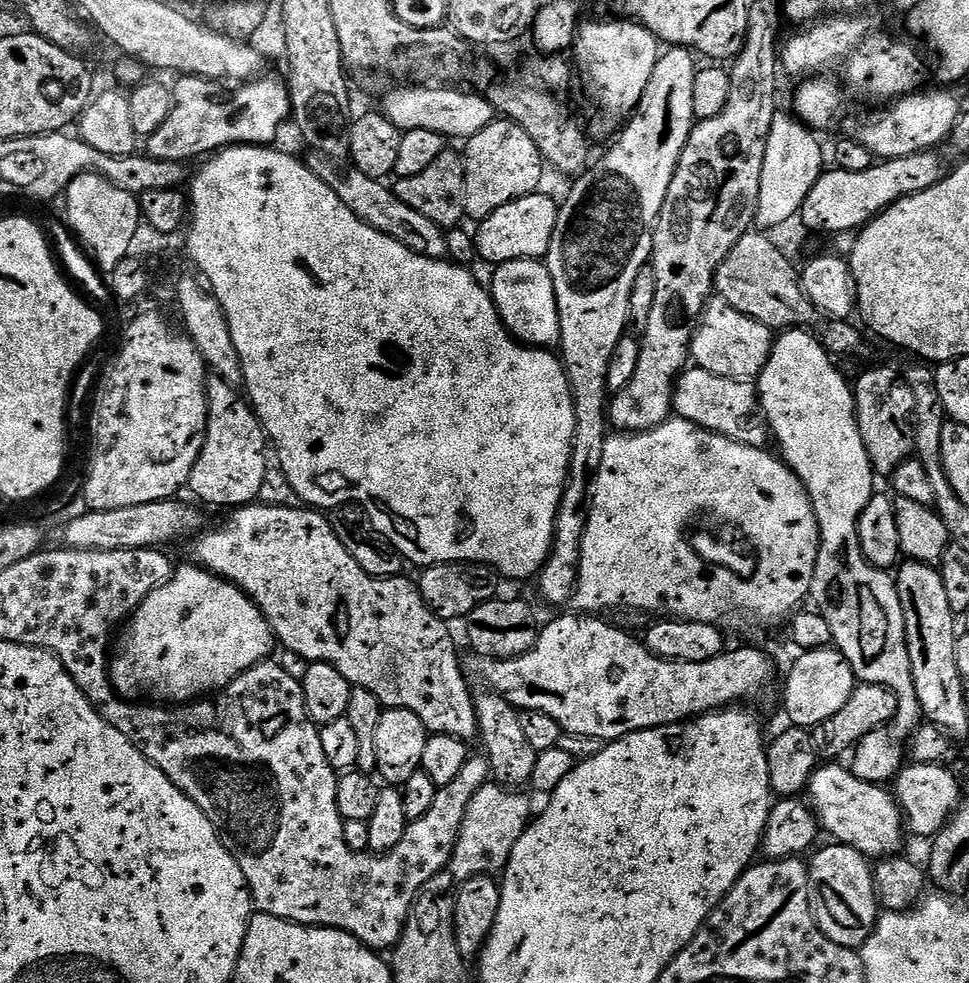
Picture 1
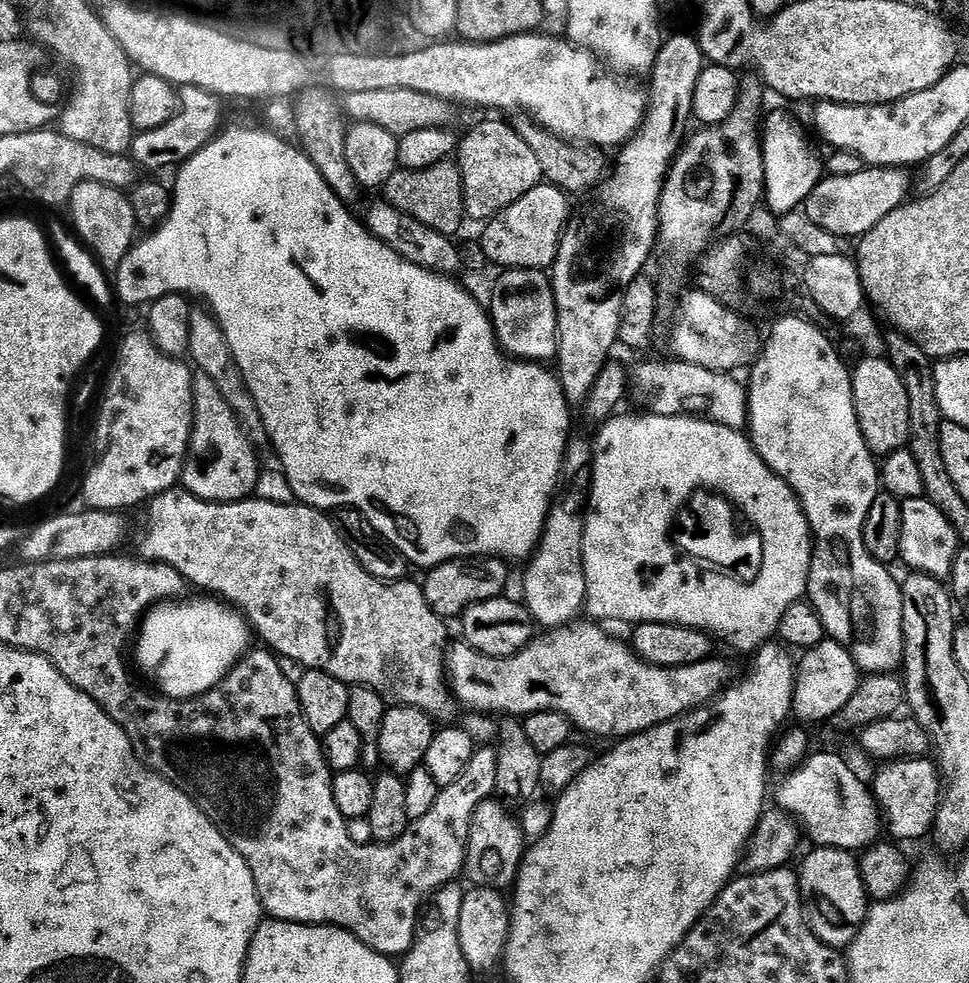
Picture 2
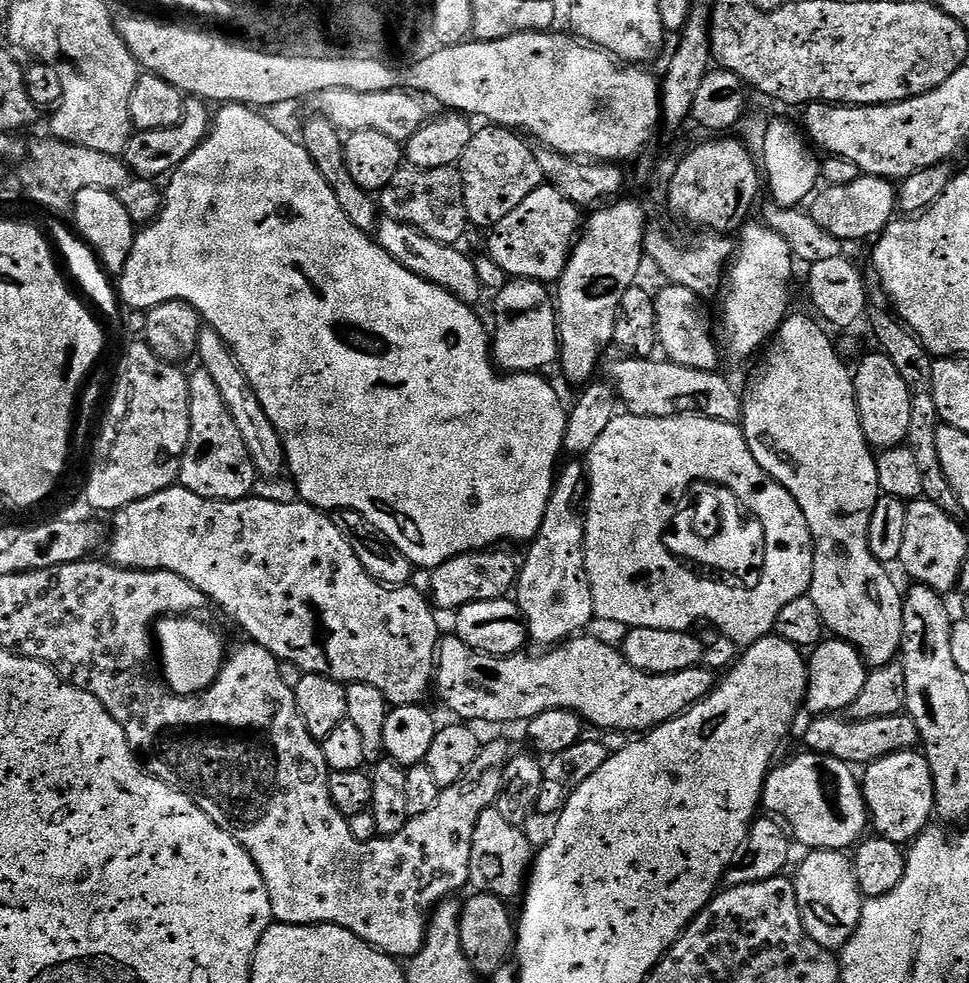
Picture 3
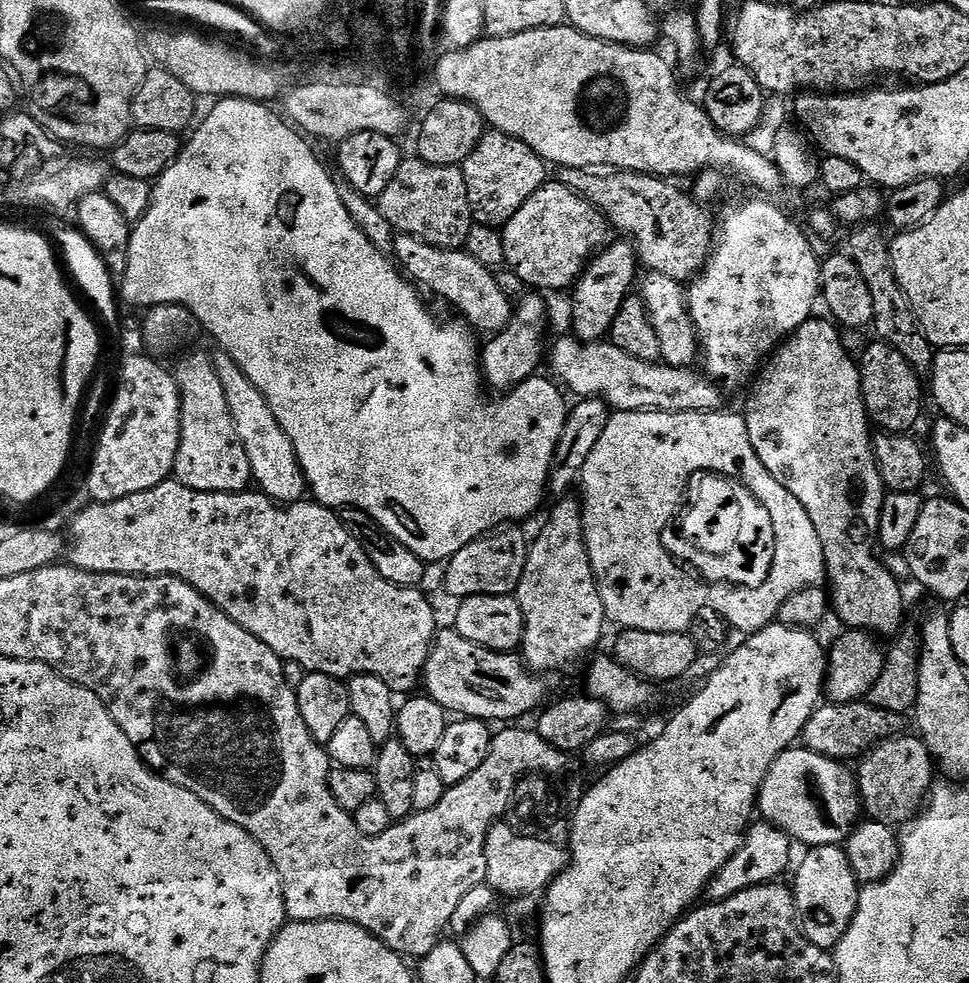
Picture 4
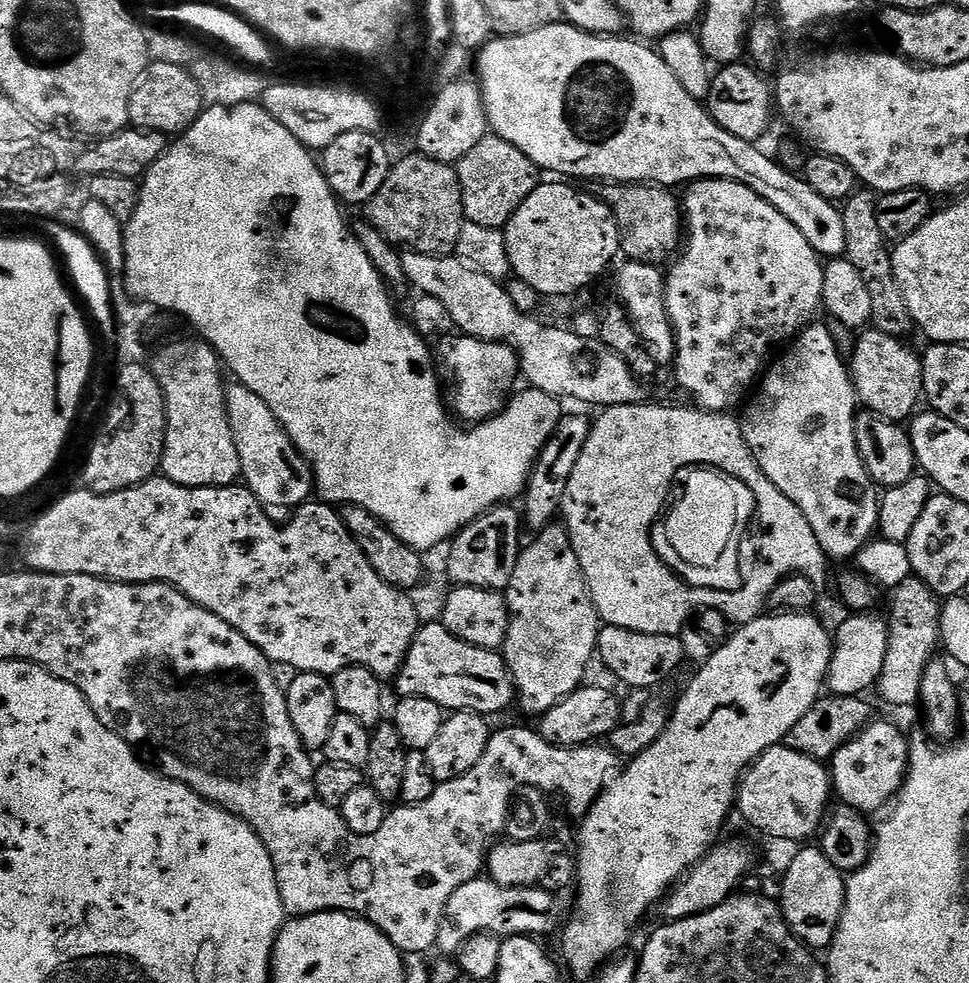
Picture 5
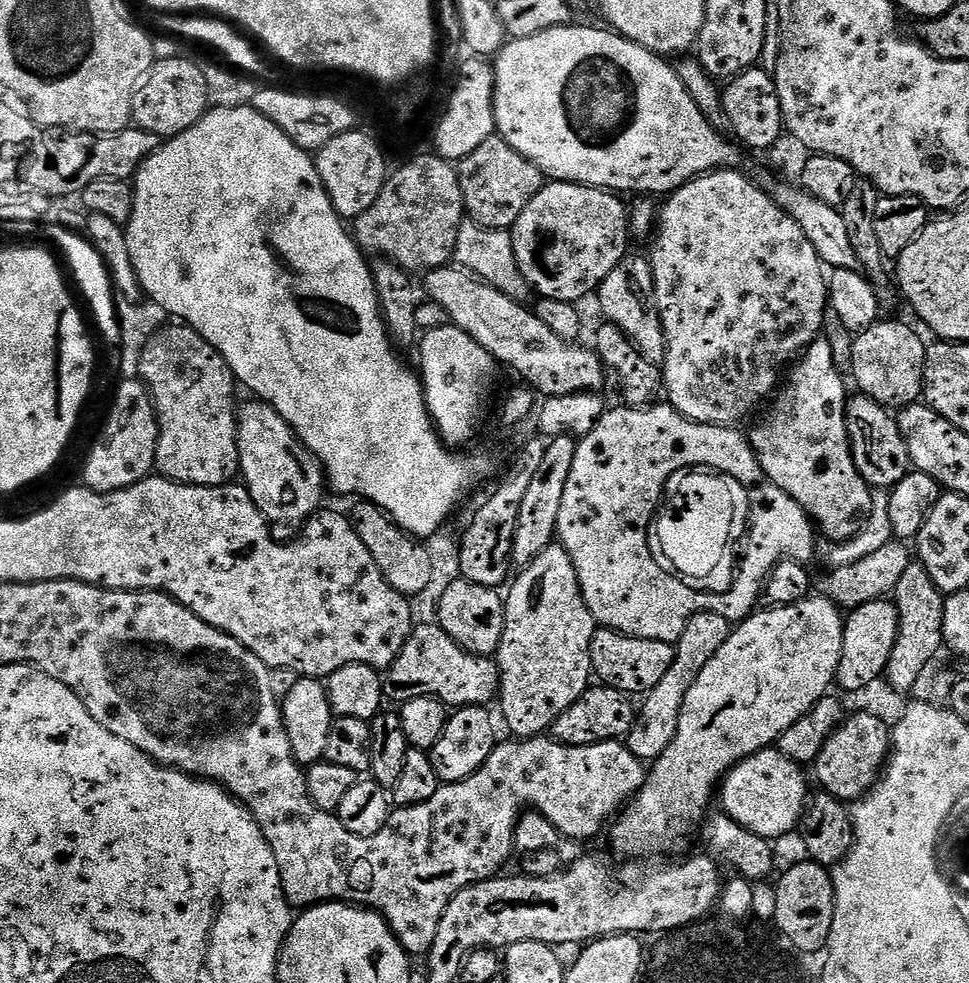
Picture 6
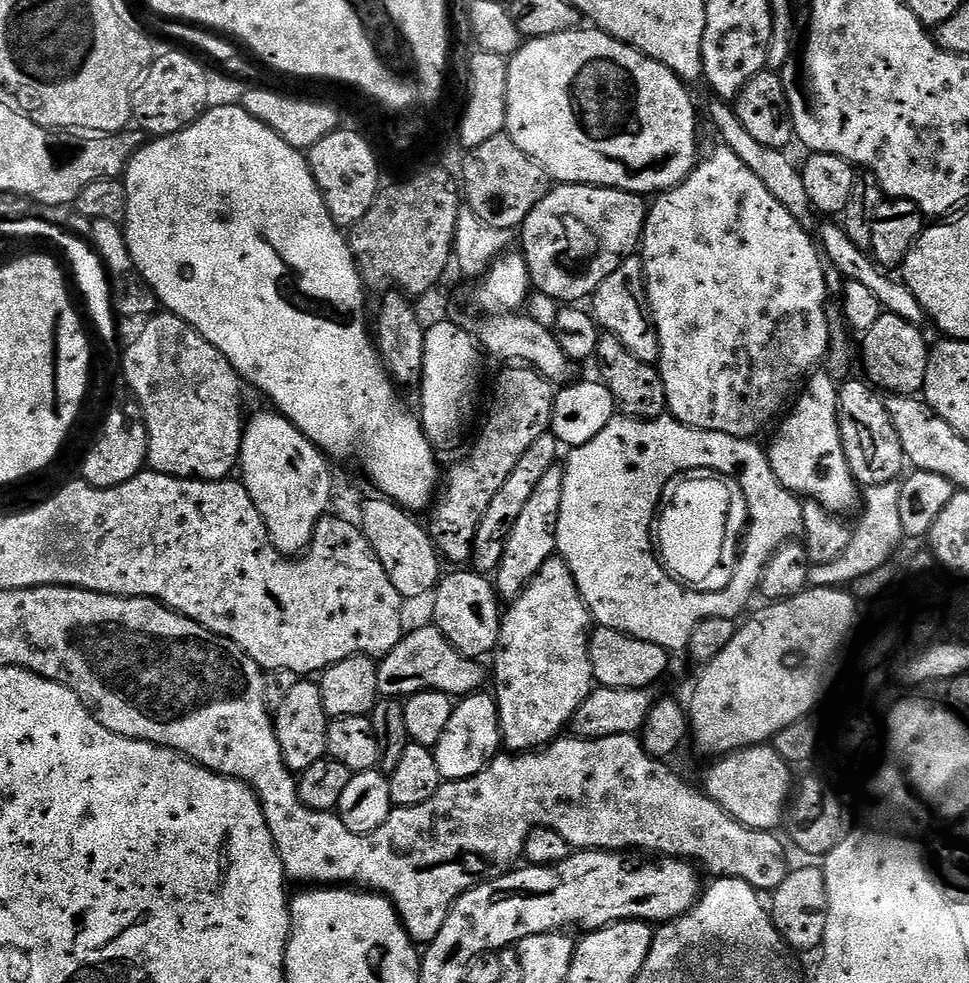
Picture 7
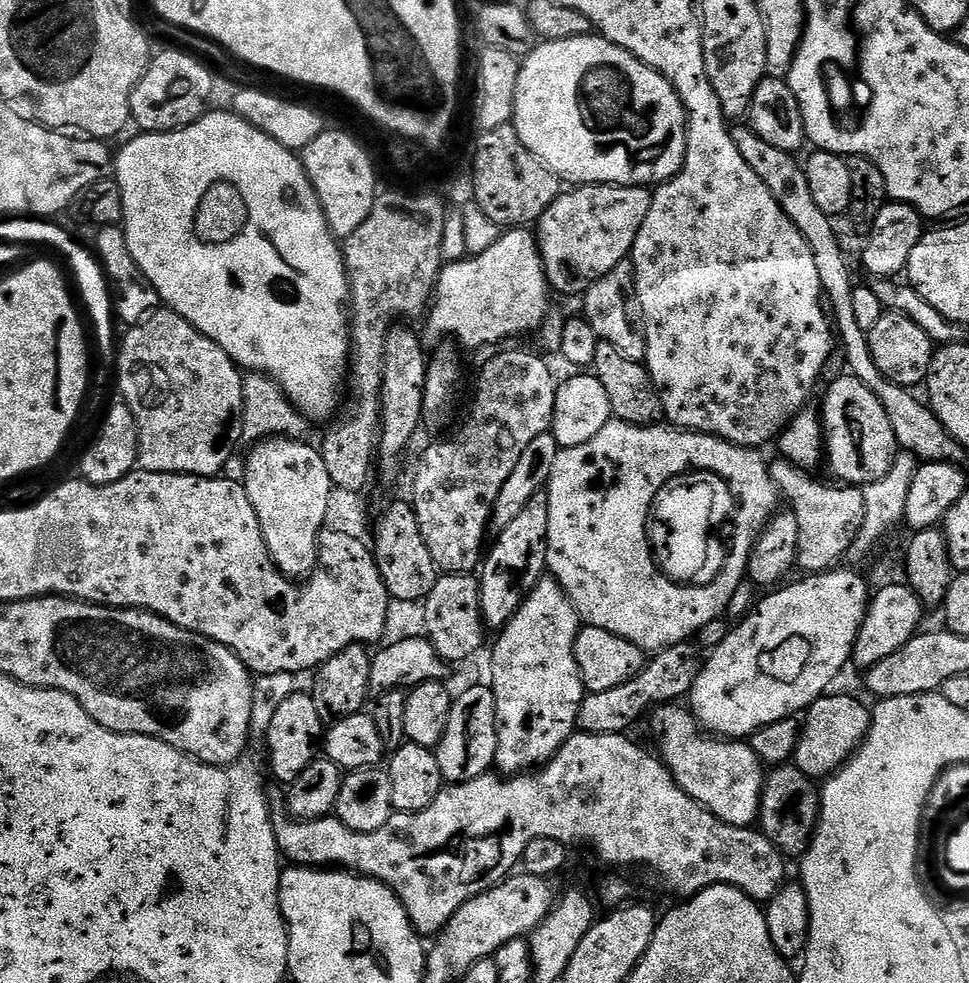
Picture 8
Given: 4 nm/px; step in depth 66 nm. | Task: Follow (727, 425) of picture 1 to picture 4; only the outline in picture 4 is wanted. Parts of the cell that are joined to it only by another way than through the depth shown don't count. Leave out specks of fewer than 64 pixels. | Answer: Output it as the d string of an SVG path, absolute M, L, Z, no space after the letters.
M567 335L552 348L551 375L569 393L572 391L573 397L602 400L617 412L715 412L721 407L721 389L699 371L692 372L691 367L648 364L611 342L581 343L575 335Z

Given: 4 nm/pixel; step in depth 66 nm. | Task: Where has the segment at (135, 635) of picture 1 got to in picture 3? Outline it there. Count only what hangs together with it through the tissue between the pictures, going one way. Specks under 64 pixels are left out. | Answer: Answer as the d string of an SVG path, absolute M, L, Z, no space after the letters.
M174 616L164 618L155 625L154 640L158 645L158 660L164 667L162 679L170 691L178 696L194 696L207 690L216 681L222 667L220 640L216 632L200 618Z

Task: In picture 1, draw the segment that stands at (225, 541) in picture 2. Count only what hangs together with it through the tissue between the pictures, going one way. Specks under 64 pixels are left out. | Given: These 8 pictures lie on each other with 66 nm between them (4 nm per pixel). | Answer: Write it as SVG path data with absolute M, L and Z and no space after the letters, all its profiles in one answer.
M257 502L251 506L237 508L229 516L232 517L221 528L216 528L213 532L211 530L205 531L195 541L195 544L197 543L195 563L199 567L205 568L206 571L221 576L223 580L228 580L229 583L241 588L260 607L260 612L268 619L268 624L272 627L273 637L279 643L281 640L284 643L281 645L287 651L298 654L310 662L334 666L334 670L338 670L338 674L342 674L342 678L346 678L352 685L362 690L370 690L370 694L374 694L374 698L378 698L378 702L384 708L401 708L418 714L418 718L422 718L429 733L453 736L465 742L477 739L476 707L472 701L473 689L468 688L467 682L464 681L464 672L460 669L459 658L456 657L456 644L452 641L451 630L448 629L451 627L445 621L439 620L426 607L424 600L420 597L419 587L413 581L411 584L410 581L404 580L405 578L378 580L376 577L366 574L366 570L362 570L362 566L358 566L358 562L354 562L354 558L350 558L350 550L346 550L346 546L342 546L342 542L338 542L338 534L334 534L334 530L328 525L328 517L323 511L313 510L308 506L276 508Z

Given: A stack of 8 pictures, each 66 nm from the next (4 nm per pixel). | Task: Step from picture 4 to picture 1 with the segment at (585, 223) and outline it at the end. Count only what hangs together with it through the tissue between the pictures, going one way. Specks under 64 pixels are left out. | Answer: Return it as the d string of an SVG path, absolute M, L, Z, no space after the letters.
M533 194L523 196L479 221L480 228L474 232L477 254L481 261L499 266L515 260L543 261L550 250L550 240L554 238L554 228L558 222L560 209L557 201L548 196Z

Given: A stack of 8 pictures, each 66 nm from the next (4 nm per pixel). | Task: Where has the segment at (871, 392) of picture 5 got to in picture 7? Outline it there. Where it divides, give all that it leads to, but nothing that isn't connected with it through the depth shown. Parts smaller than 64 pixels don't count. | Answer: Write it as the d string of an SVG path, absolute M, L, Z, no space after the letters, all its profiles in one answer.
M884 312L870 326L868 332L863 333L864 340L864 372L867 383L875 386L881 393L894 396L916 396L923 393L924 383L926 382L926 370L928 369L928 353L930 351L929 341L924 341L925 333L916 328L906 318L898 318L893 312Z

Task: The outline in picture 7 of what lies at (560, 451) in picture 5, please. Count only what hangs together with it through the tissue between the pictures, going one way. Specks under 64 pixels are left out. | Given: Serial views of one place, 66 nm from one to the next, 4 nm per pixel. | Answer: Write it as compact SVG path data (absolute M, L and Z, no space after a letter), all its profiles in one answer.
M557 466L546 470L538 486L534 486L534 494L530 494L526 506L522 506L522 514L514 522L510 530L510 538L506 542L506 550L502 554L502 562L494 573L494 587L505 601L515 600L516 595L528 585L530 578L542 570L546 561L557 555L556 531L558 530L558 510L562 504L563 467Z

